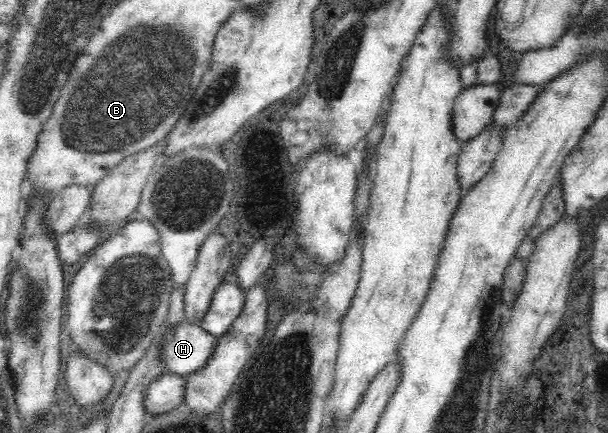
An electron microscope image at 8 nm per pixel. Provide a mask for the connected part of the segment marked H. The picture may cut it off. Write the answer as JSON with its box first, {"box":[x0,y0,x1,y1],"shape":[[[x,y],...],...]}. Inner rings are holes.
{"box":[153,317,217,376],"shape":[[[185,317],[177,325],[161,325],[153,341],[157,342],[161,366],[165,366],[165,370],[170,373],[183,376],[205,365],[217,336]]]}

